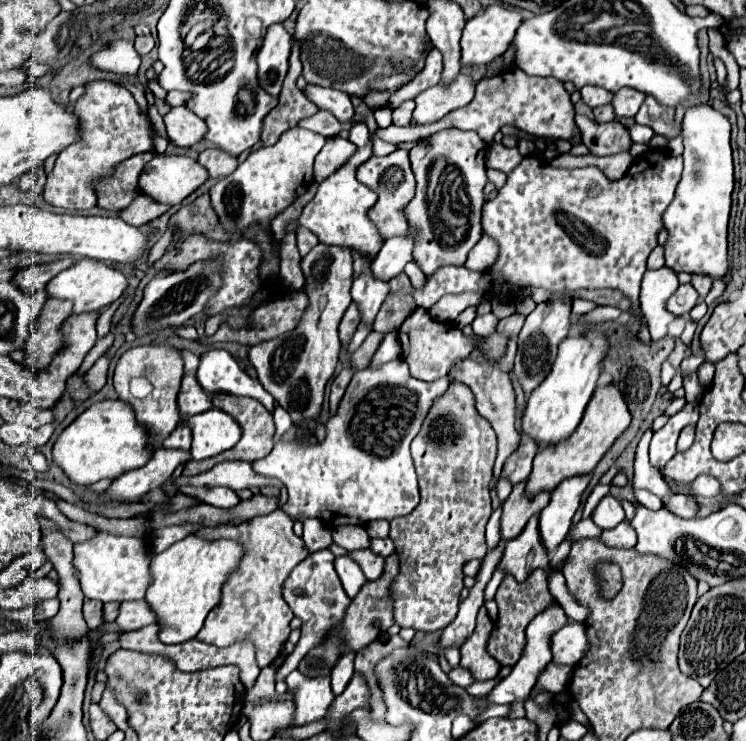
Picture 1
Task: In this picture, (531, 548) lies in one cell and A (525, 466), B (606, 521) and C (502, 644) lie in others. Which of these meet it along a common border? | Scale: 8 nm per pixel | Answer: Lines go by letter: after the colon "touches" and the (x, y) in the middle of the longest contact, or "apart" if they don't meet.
A: apart
B: apart
C: touches (526, 577)

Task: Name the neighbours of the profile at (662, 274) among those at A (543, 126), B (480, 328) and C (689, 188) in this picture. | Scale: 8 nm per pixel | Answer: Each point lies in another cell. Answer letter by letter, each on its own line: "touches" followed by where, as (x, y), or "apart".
A: apart
B: apart
C: touches (670, 268)

